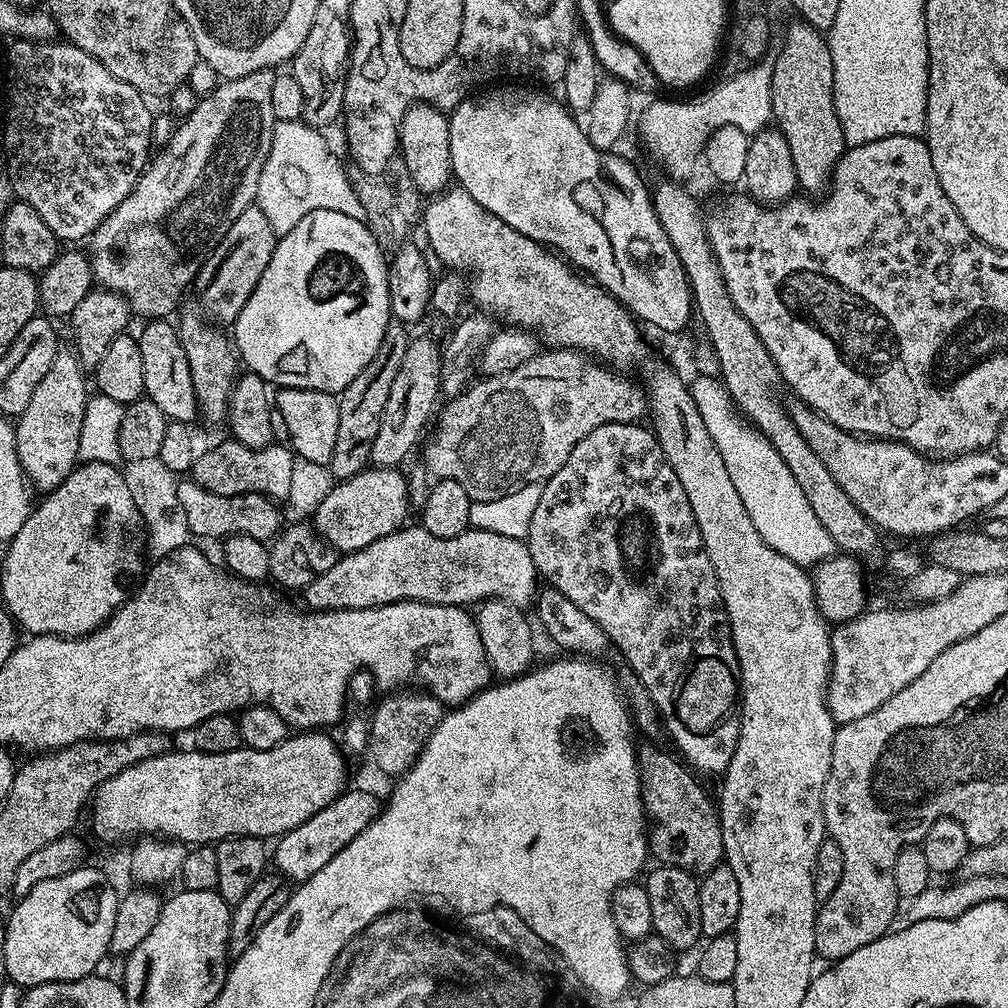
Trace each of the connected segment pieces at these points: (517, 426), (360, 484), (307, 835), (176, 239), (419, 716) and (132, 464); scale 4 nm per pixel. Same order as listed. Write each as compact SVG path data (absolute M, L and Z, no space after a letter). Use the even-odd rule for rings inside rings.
M559 348L557 350L541 351L533 360L522 362L522 366L514 366L514 370L506 370L506 374L484 376L480 378L480 381L477 379L475 382L469 383L468 387L459 396L449 399L445 408L443 405L439 409L438 419L435 421L435 424L437 423L436 433L433 434L432 441L428 445L426 445L427 443L423 445L423 448L425 447L424 460L428 463L429 468L427 468L427 471L429 473L432 471L433 477L458 482L462 486L462 490L466 490L466 494L473 502L497 500L514 490L518 490L523 484L540 484L545 480L549 480L564 465L566 458L570 458L570 450L574 450L577 442L582 438L586 438L586 434L590 434L590 430L594 430L603 424L635 424L641 419L640 415L645 415L646 396L641 385L637 382L636 385L634 381L627 380L624 376L627 375L617 374L615 371L605 367L603 363L593 362L591 359L586 358L583 352L577 352L570 348Z
M369 466L348 480L333 483L336 496L344 496L344 553L362 550L405 523L410 509L408 476L396 468Z
M351 790L341 792L337 800L330 802L330 806L318 810L318 814L306 818L302 826L294 826L294 830L285 832L275 841L275 871L289 881L309 880L314 874L318 874L318 870L322 870L322 866L326 866L326 862L330 862L330 858L334 858L334 854L350 846L350 842L354 842L354 838L362 834L362 830L366 830L370 822L376 820L381 807L381 797L379 800L372 792L351 792Z
M263 68L254 74L246 74L242 78L234 78L233 80L224 80L220 85L209 94L208 97L197 99L196 109L187 113L183 117L184 120L175 125L172 136L163 145L164 148L160 152L160 157L153 159L148 167L144 169L143 176L136 184L136 188L130 193L122 203L118 205L111 214L108 215L103 222L94 231L90 237L90 245L92 244L92 252L90 251L90 259L92 261L92 275L95 283L99 287L107 288L110 292L117 292L123 296L128 302L129 309L133 313L136 312L143 318L168 318L173 314L172 311L180 304L180 295L187 288L193 287L196 275L200 273L200 268L206 262L208 255L220 245L222 238L226 238L226 230L230 230L230 226L234 226L234 222L238 222L238 214L242 214L242 210L253 207L258 194L258 178L262 178L262 166L266 166L266 158L270 154L270 146L274 138L274 130L276 129L276 119L274 118L274 106L270 103L270 90L274 86L274 78L277 73L270 68Z
M400 690L385 696L388 697L377 706L376 713L370 716L366 752L367 755L372 755L378 771L388 772L393 768L396 774L400 774L411 768L412 763L420 757L428 735L436 729L436 724L440 720L442 705L437 696L425 694L420 690ZM392 752L396 755L393 764Z
M159 456L127 461L123 467L126 486L134 500L137 515L148 530L148 550L153 559L160 559L174 549L185 547L190 538L181 506L177 500L177 475L163 465Z

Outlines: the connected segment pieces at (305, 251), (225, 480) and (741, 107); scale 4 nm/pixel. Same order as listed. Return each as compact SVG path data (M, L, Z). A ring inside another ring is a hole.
M314 210L310 214L306 214L306 218L302 218L302 222L298 222L298 226L294 226L294 230L290 230L286 235L277 239L276 249L270 258L270 266L266 266L266 270L262 270L262 278L258 278L258 286L254 286L254 294L250 294L246 306L242 306L242 314L238 314L236 319L234 348L247 371L261 376L264 381L277 389L309 388L339 394L346 390L346 386L350 386L350 382L354 382L354 378L358 378L358 374L362 374L362 370L366 370L370 358L374 358L374 354L378 354L378 346L382 346L382 338L393 320L390 286L388 285L388 260L380 241L364 220L349 218L348 215L342 214L338 210Z
M228 438L217 448L208 448L197 455L190 476L198 486L220 495L242 495L247 492L263 493L275 502L284 502L290 494L297 457L291 447L280 442L267 444L265 448L242 446L242 442Z
M761 62L758 64L753 64L752 67L747 68L746 70L742 70L741 72L729 75L729 80L724 80L720 85L717 86L716 89L713 90L709 96L704 96L701 100L656 100L652 105L649 106L648 109L645 110L644 113L640 116L640 136L644 139L644 144L648 147L648 152L653 156L654 159L657 160L658 163L661 164L662 167L665 168L666 171L669 172L671 179L676 182L684 182L687 181L687 176L691 174L692 171L696 168L696 160L701 159L702 153L704 151L704 143L708 140L708 137L711 136L712 131L715 128L721 128L722 126L738 126L738 130L742 130L743 132L749 134L755 134L759 132L761 129L767 129L769 125L773 123L772 119L772 66L771 63Z

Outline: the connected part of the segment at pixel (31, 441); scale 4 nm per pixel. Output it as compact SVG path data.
M61 347L46 370L46 378L38 382L26 410L15 421L16 453L24 478L37 493L47 494L59 486L78 463L80 430L84 408L90 399L90 388L84 385L85 369L79 355Z

